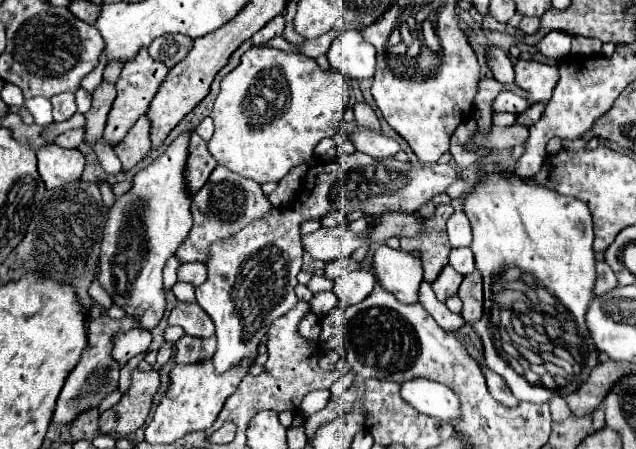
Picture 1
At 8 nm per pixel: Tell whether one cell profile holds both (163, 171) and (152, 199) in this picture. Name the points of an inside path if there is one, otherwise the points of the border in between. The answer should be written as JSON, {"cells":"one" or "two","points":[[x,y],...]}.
{"cells":"one","points":[[156,198]]}

